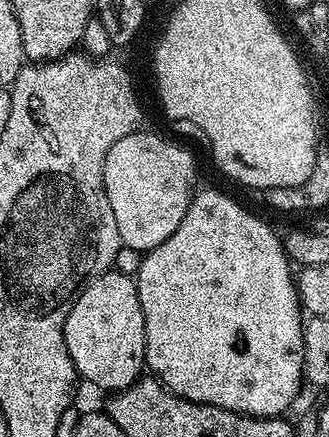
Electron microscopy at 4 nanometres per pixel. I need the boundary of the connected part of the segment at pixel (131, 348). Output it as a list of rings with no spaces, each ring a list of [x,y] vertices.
[[[117,270],[106,271],[83,288],[77,297],[73,309],[69,309],[69,317],[65,317],[65,345],[69,349],[69,357],[73,357],[76,376],[106,393],[124,391],[133,385],[144,374],[147,361],[147,342],[145,341],[145,317],[139,300],[139,289],[136,280],[123,275]]]

